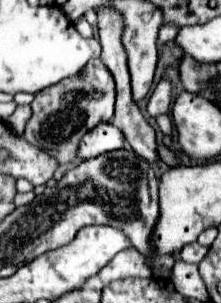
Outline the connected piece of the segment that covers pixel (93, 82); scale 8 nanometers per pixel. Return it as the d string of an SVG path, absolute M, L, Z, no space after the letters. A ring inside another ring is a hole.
M91 59L87 67L83 69L81 77L65 79L57 85L51 85L43 91L39 91L31 103L33 117L27 121L23 137L31 143L39 143L41 149L55 155L59 163L73 163L77 145L81 137L91 131L99 123L107 123L113 119L113 107L115 107L115 81L109 73L109 69L103 65L101 59ZM93 87L99 87L105 91L105 97L101 101L91 101Z

